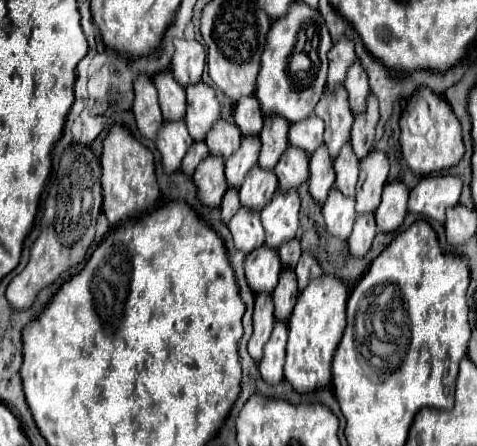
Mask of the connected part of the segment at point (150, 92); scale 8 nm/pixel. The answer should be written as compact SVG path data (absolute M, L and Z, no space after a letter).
M137 76L137 80L133 82L133 90L135 90L135 102L133 102L135 124L145 138L153 140L159 126L163 124L161 108L157 102L157 90L151 78L147 76Z

